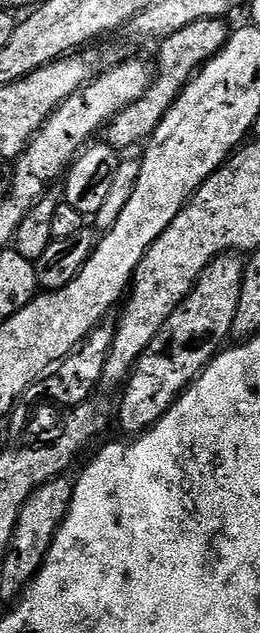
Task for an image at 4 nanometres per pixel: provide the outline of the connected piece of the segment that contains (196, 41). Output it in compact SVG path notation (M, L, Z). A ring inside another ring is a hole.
M203 19L199 23L191 23L191 27L183 27L183 31L175 31L175 35L164 38L160 42L161 50L157 53L153 82L143 95L143 99L131 103L109 122L103 133L104 140L118 151L148 142L171 106L179 99L181 92L197 76L201 66L216 56L229 41L231 29L225 24L226 22L221 19Z

